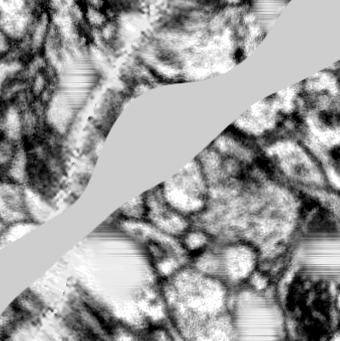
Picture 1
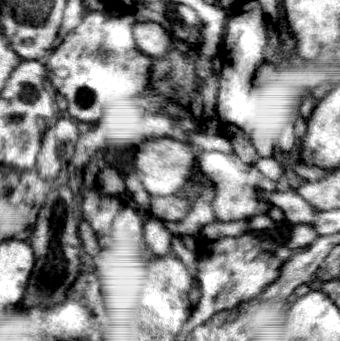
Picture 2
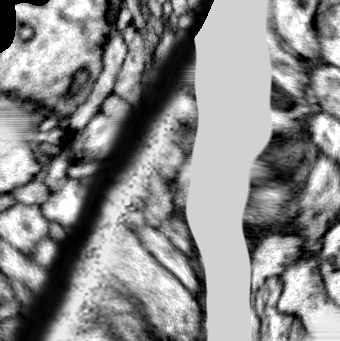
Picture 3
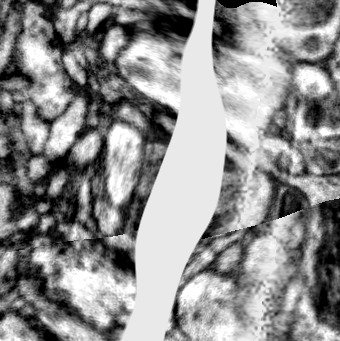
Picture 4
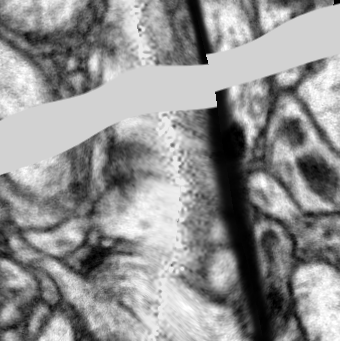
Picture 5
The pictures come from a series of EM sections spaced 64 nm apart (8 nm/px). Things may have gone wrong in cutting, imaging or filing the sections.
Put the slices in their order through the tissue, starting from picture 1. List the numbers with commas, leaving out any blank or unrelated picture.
1, 4, 2, 5, 3

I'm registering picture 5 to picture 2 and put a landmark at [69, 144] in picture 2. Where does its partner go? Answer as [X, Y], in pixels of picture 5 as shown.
[251, 192]

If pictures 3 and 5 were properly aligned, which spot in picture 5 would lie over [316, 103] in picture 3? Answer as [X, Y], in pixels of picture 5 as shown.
[263, 157]

